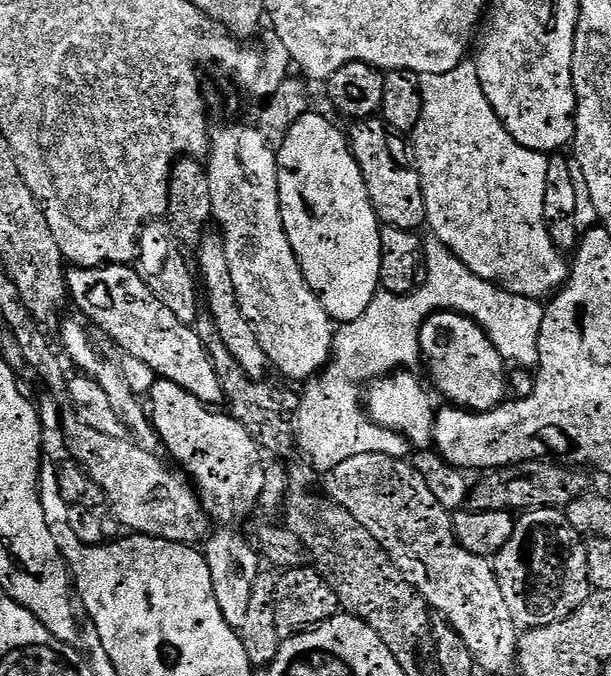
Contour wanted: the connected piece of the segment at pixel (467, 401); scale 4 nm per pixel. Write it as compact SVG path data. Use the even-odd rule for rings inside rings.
M435 312L425 320L418 333L418 356L428 367L432 384L449 405L469 412L488 412L505 399L506 361L489 343L483 330L459 313Z

